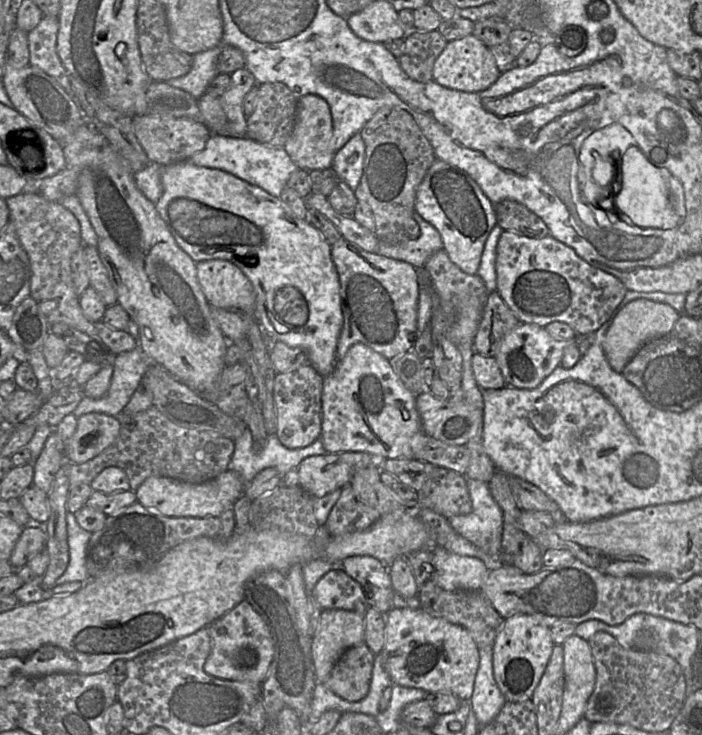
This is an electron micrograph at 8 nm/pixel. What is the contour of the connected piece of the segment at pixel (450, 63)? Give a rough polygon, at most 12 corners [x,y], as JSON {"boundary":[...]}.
{"boundary":[[470,34],[447,42],[432,80],[480,92],[500,74],[489,48]]}

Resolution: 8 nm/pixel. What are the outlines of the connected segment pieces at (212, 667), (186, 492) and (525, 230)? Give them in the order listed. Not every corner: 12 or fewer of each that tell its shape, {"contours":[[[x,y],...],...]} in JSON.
{"contours":[[[243,600],[205,628],[208,674],[262,684],[274,644]],[[228,469],[202,483],[151,476],[137,502],[173,517],[213,517],[245,484]],[[523,204],[495,205],[496,226],[532,239],[549,235]]]}

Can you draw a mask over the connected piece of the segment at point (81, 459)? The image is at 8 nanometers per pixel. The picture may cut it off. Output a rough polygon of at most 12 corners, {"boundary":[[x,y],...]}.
{"boundary":[[83,414],[66,442],[66,460],[81,464],[116,440],[120,421]]}

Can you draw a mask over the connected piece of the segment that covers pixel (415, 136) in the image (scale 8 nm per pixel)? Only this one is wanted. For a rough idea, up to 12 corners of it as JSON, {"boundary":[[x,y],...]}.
{"boundary":[[384,106],[357,133],[354,194],[379,241],[416,240],[416,193],[436,157],[413,117]]}

